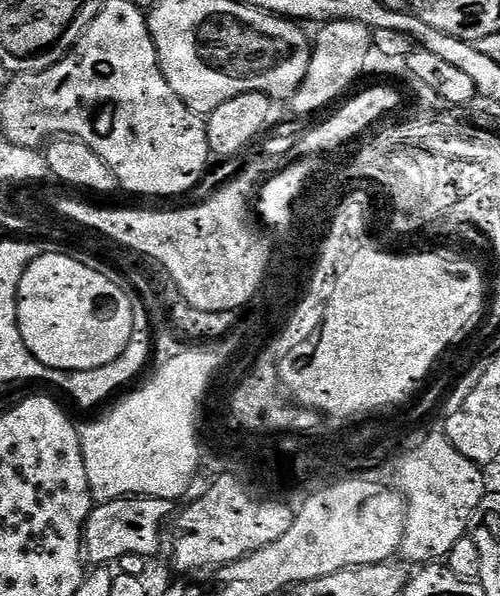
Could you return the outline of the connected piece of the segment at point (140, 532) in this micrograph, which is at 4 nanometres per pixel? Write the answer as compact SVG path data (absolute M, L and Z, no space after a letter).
M124 498L96 503L87 519L87 527L83 530L86 559L95 566L111 566L127 554L154 558L159 552L159 531L162 530L171 508L173 504L170 500L150 498Z

